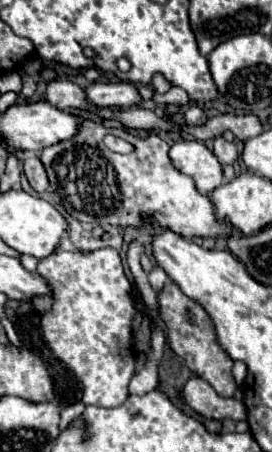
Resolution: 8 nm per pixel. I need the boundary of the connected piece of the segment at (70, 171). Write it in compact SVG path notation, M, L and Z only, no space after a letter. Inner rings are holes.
M83 121L79 135L43 149L41 161L49 175L53 201L71 217L83 223L109 225L143 225L143 219L153 215L157 227L169 227L183 237L221 237L231 231L231 225L217 219L215 207L207 195L201 195L195 181L179 173L169 159L169 145L155 133L147 139L135 137L119 129L107 129L93 121ZM113 133L133 145L129 155L113 153L105 147L103 137Z

